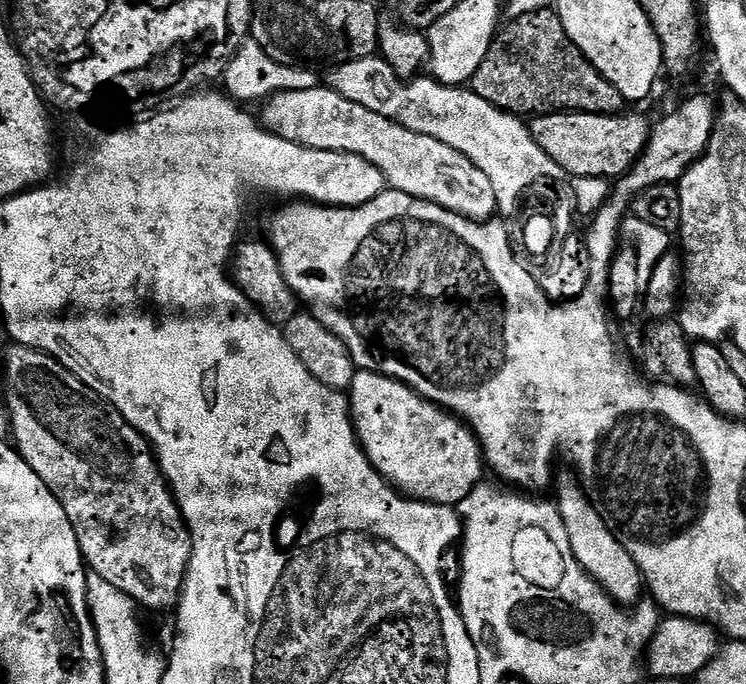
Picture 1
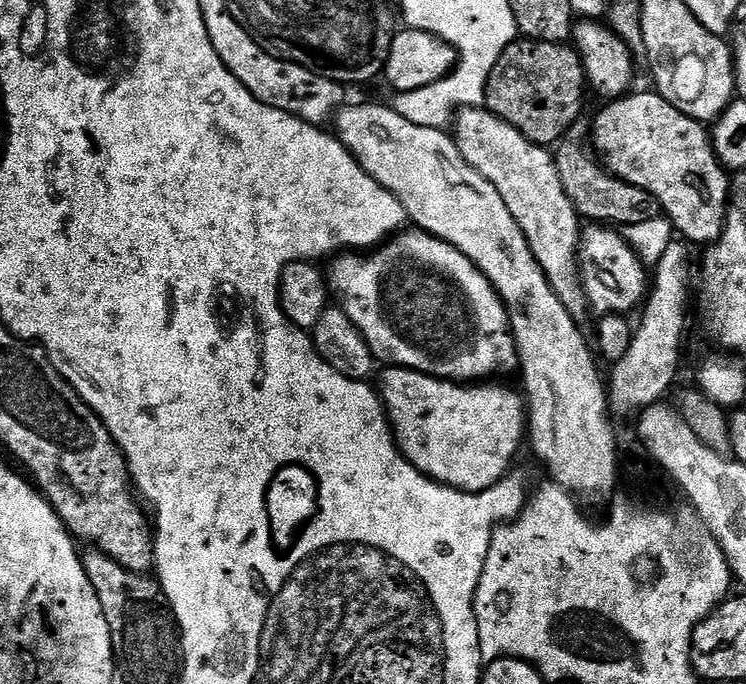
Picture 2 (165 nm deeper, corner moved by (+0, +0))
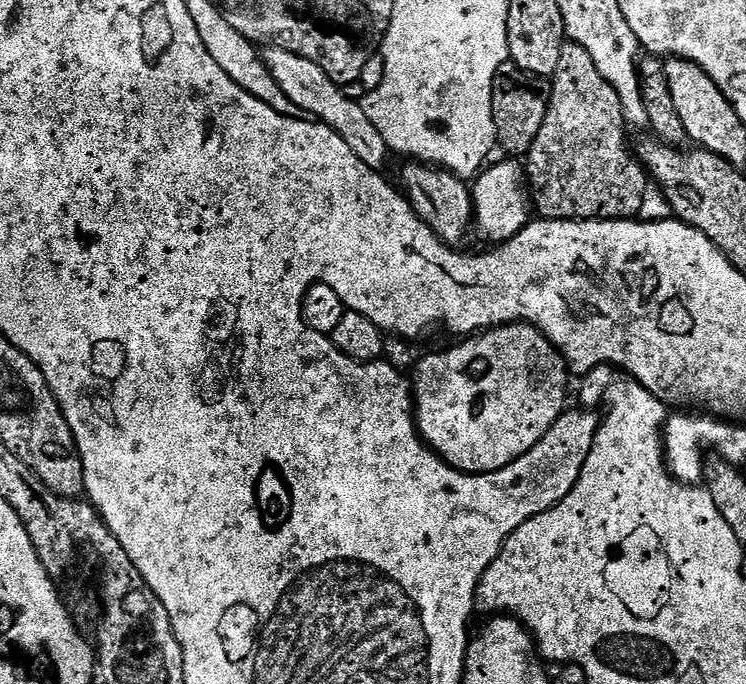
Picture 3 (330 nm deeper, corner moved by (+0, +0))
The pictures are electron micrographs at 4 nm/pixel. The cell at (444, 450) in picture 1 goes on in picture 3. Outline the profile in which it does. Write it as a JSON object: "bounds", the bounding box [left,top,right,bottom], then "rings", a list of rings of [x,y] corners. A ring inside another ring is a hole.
{"bounds":[410,322,570,472],"rings":[[[517,322],[490,328],[417,362],[416,373],[410,376],[416,426],[425,445],[457,472],[497,472],[527,454],[564,413],[568,379],[570,373],[564,357],[533,324]]]}

